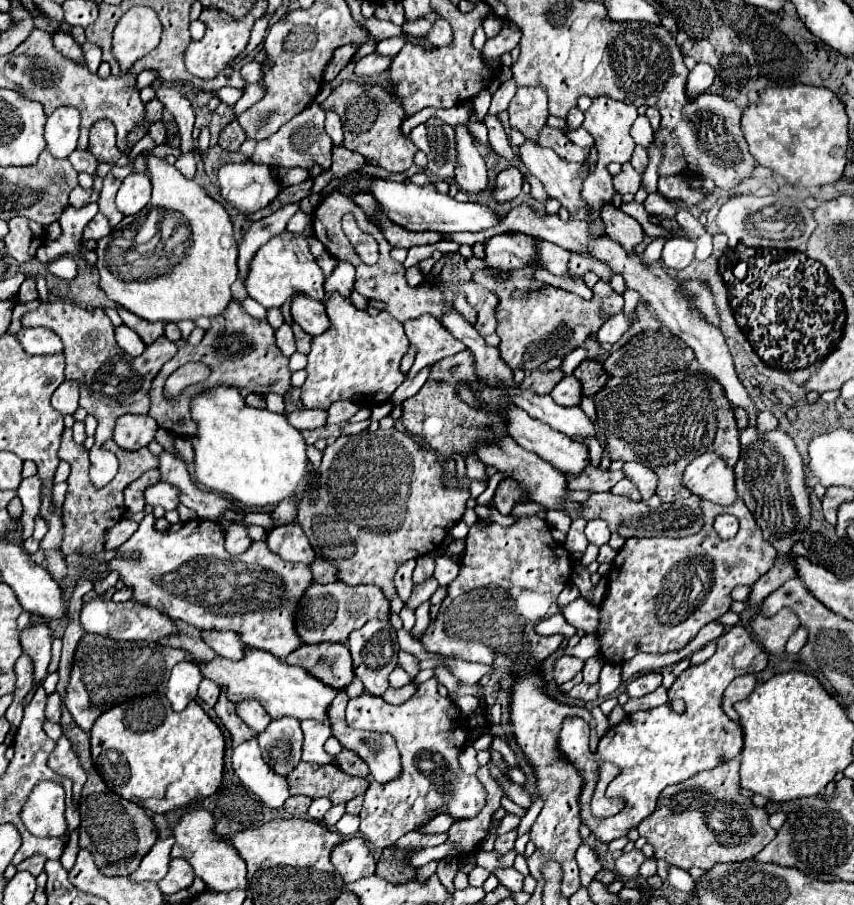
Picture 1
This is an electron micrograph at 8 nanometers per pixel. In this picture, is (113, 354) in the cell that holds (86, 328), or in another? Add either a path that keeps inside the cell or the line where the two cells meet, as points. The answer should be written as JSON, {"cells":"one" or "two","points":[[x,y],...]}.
{"cells":"one","points":[[105,333]]}

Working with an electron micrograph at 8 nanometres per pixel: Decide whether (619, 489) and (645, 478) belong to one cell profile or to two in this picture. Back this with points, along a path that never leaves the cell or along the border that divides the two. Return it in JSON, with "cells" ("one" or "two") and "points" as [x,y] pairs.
{"cells":"two","points":[[625,478],[631,479],[631,481],[637,486],[637,489],[641,494],[642,500]]}

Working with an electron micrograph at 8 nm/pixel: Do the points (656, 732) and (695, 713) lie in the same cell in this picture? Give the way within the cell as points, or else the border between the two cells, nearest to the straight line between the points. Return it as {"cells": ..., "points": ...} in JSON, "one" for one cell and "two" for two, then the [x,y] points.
{"cells":"one","points":[[677,725]]}

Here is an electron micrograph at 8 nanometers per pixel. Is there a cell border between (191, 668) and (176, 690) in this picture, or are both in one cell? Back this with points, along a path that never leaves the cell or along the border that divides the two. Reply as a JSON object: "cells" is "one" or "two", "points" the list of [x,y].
{"cells":"one","points":[[181,679]]}

